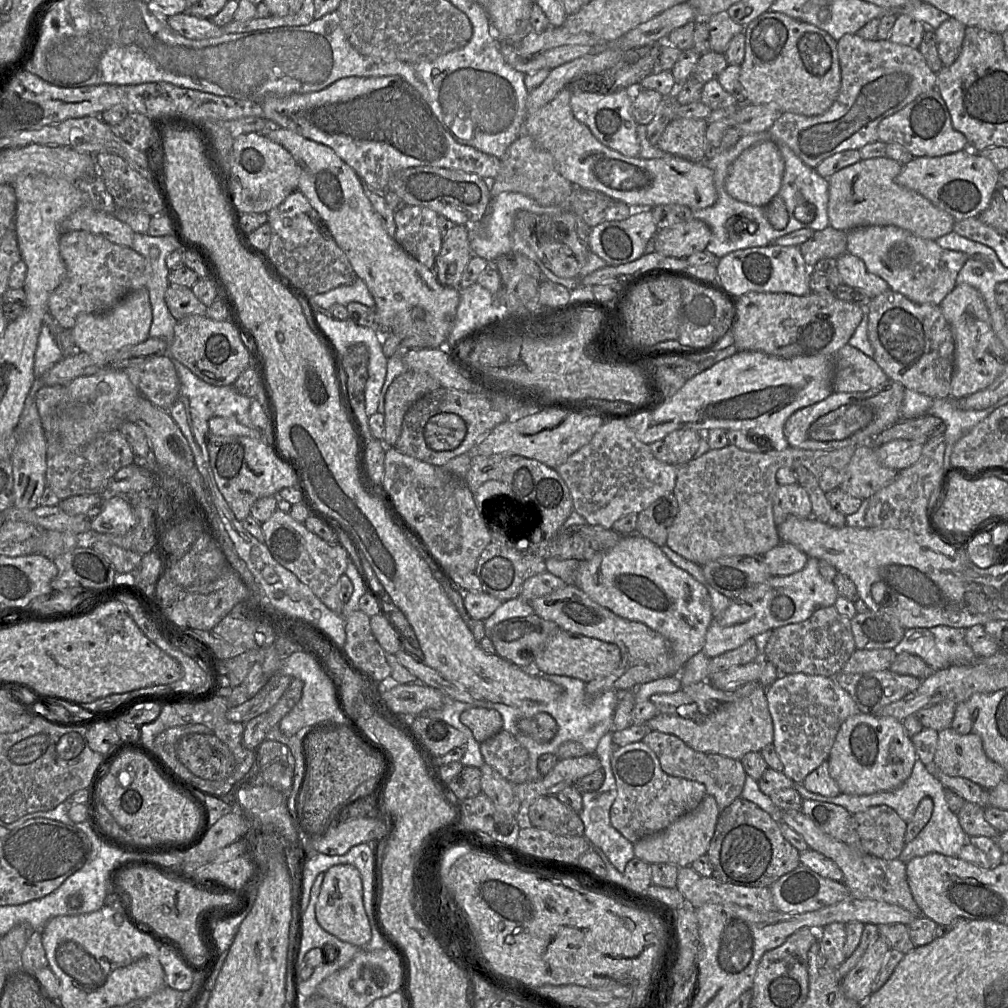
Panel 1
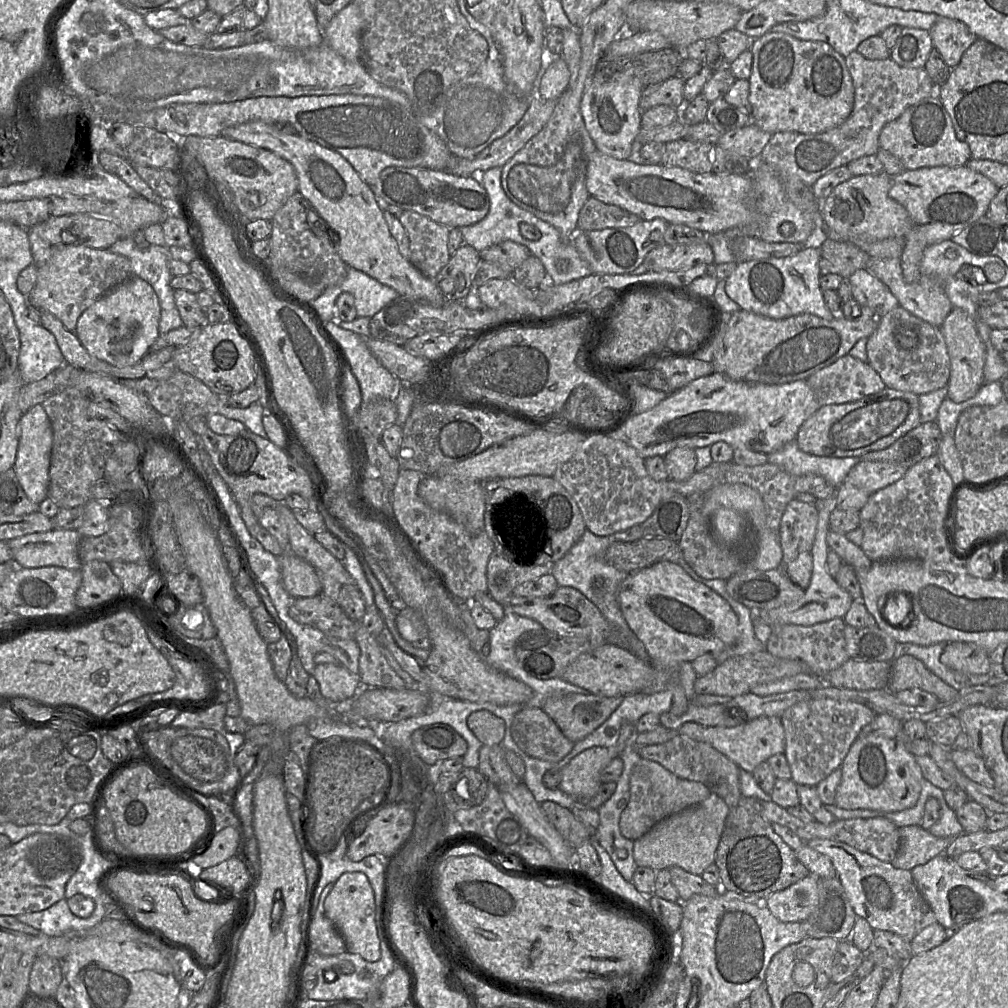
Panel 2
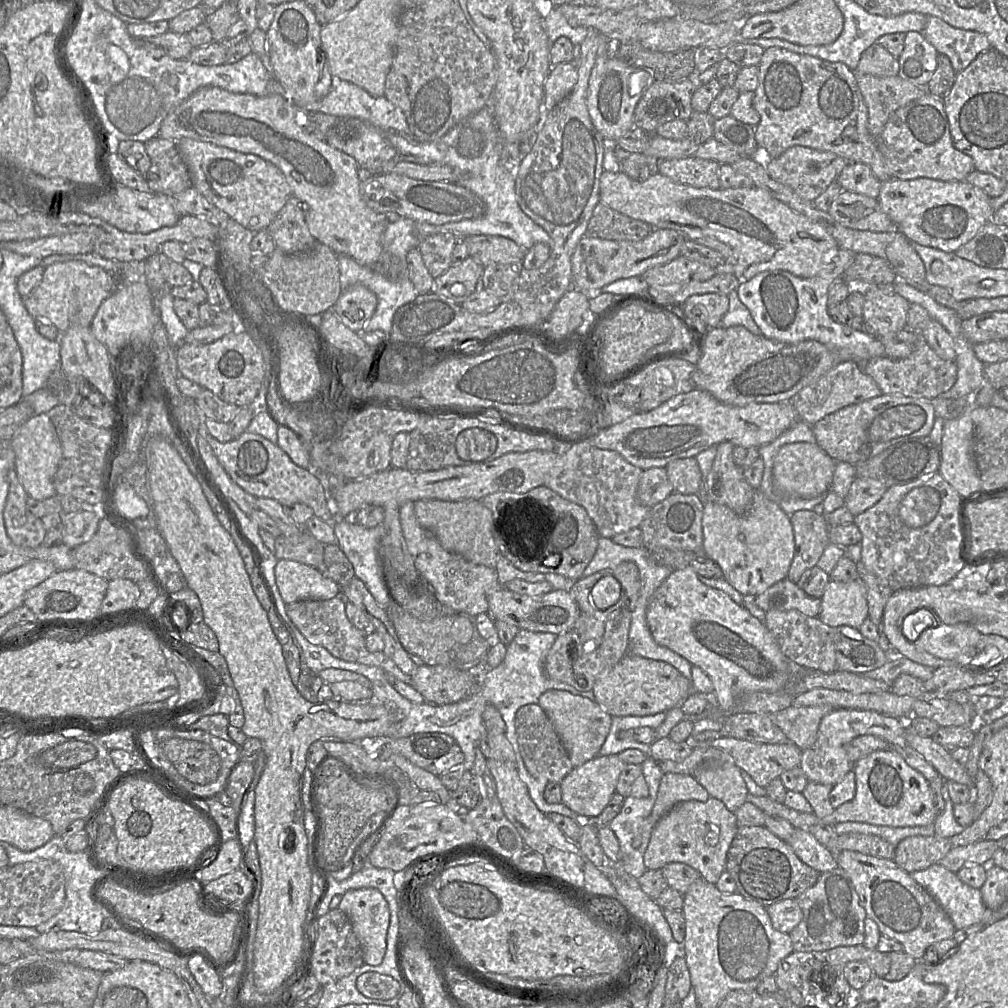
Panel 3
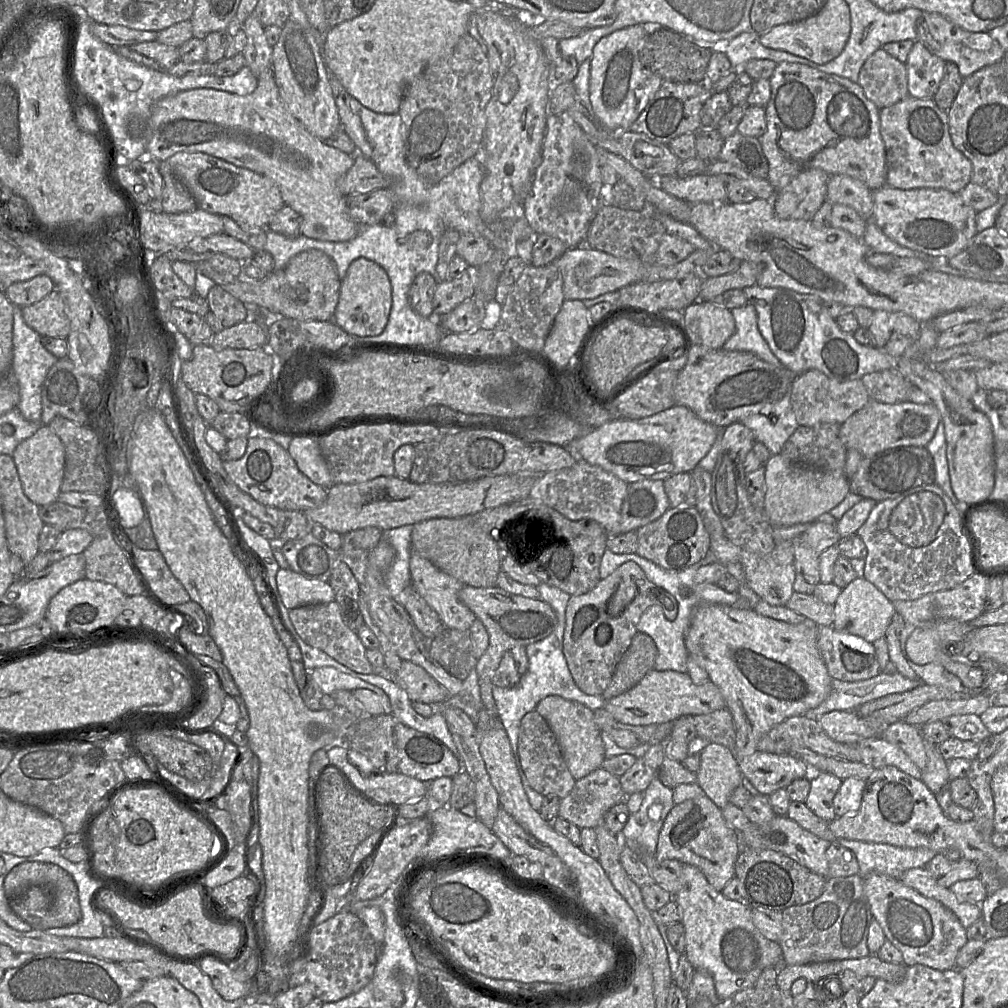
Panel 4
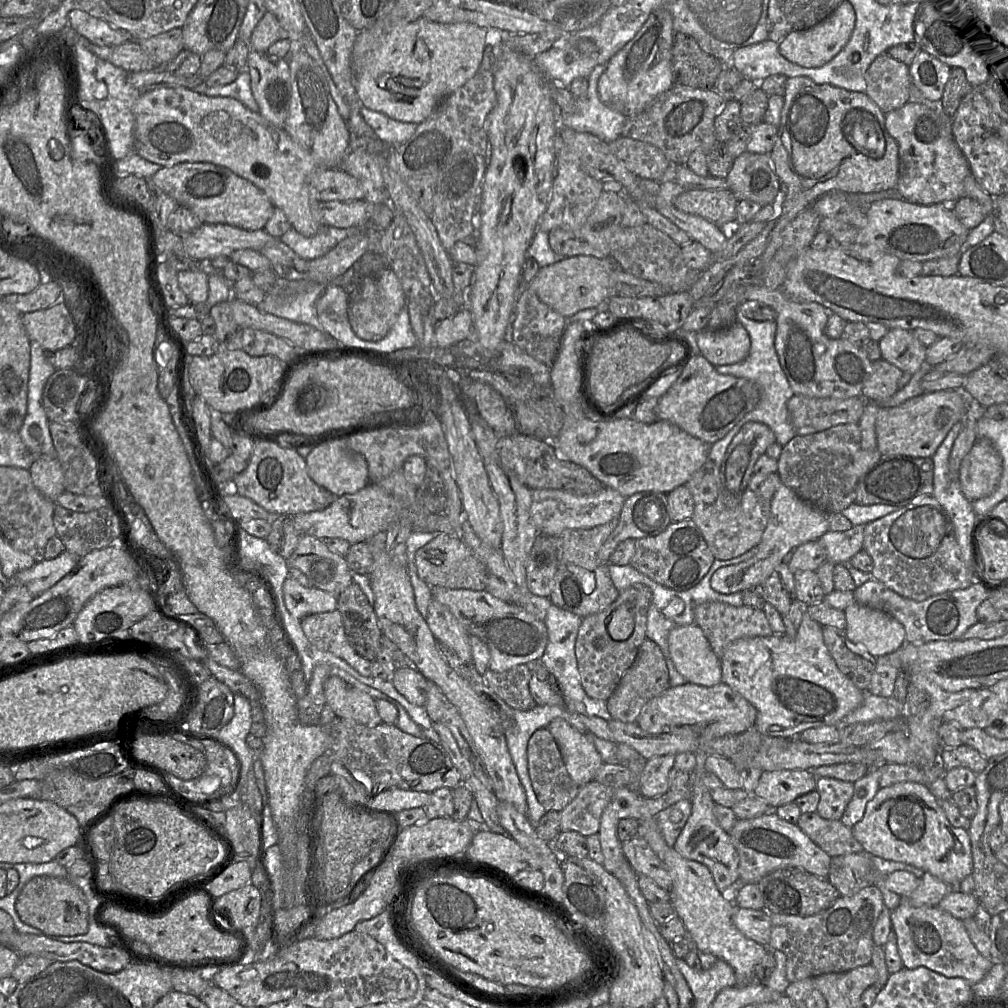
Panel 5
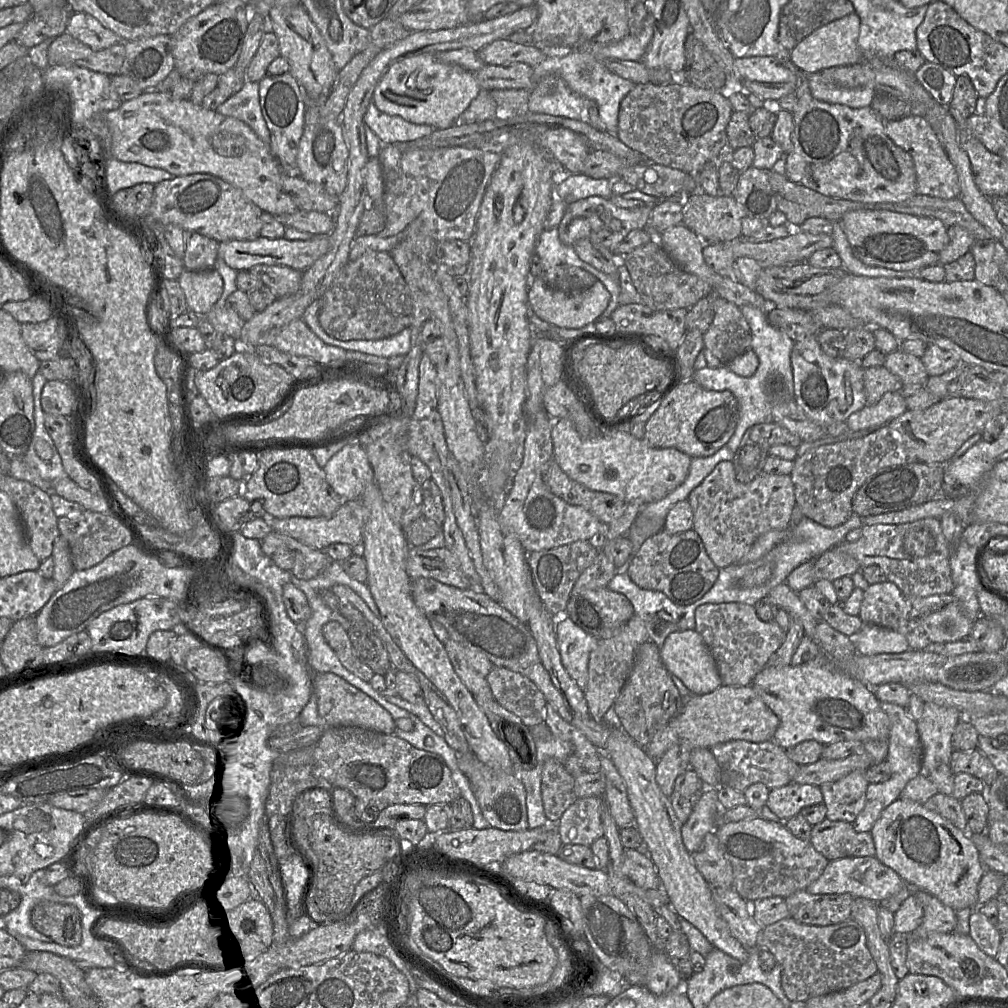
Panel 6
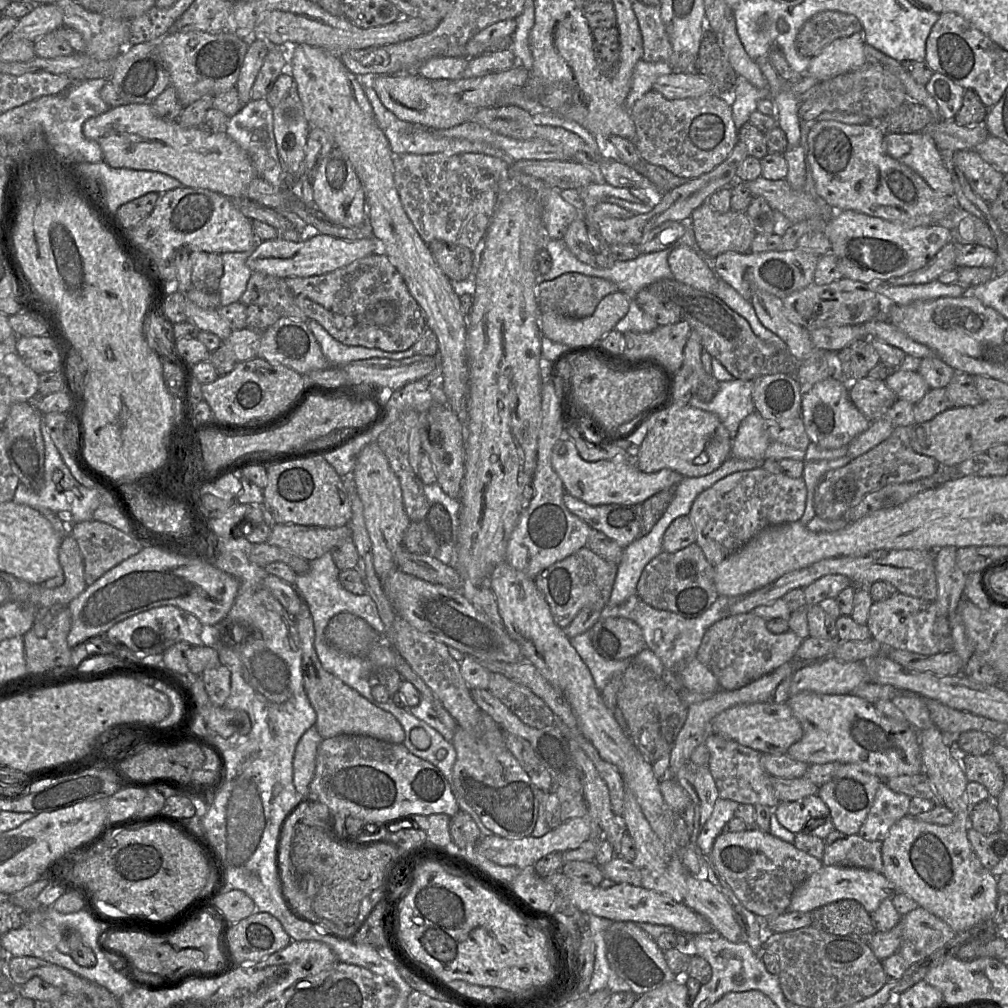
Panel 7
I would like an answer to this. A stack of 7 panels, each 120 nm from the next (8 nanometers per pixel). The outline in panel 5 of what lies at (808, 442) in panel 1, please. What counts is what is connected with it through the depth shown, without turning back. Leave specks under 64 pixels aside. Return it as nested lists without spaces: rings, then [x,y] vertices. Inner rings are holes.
[[[959,391],[925,393],[896,406],[879,406],[875,424],[877,449],[882,455],[905,455],[932,458],[944,438],[957,424],[964,411],[964,400]]]

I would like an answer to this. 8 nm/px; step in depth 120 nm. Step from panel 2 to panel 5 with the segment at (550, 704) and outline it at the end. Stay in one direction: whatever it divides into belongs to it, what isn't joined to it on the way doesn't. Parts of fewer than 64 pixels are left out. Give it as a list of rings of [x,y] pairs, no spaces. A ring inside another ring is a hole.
[[[555,718],[546,727],[553,736],[566,769],[578,787],[593,780],[602,759],[590,735],[582,733],[562,718]]]

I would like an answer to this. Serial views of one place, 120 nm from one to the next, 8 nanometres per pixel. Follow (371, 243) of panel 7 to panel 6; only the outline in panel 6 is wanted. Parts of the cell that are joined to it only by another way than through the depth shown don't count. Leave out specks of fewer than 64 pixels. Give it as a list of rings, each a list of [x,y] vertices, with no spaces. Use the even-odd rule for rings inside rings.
[[[328,234],[314,235],[314,237],[308,240],[287,240],[285,238],[269,239],[258,236],[253,240],[230,240],[219,243],[218,258],[222,258],[229,267],[236,271],[248,271],[251,267],[260,264],[282,265],[293,268],[295,270],[303,271],[309,268],[328,251],[329,244],[330,242]]]

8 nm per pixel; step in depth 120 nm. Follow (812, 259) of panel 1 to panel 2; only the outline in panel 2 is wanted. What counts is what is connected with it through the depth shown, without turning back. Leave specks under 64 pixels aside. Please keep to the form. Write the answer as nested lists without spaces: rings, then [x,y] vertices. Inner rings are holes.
[[[827,237],[819,249],[821,274],[833,273],[848,279],[856,270],[869,269],[870,256],[851,242]]]

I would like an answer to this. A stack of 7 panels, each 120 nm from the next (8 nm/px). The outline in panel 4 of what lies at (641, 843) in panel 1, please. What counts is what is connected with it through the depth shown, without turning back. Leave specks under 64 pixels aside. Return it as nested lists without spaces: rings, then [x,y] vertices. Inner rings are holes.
[[[705,793],[673,806],[659,834],[655,856],[659,860],[675,859],[697,867],[710,885],[722,892],[735,876],[735,863],[740,850],[739,832],[725,821],[722,809]]]

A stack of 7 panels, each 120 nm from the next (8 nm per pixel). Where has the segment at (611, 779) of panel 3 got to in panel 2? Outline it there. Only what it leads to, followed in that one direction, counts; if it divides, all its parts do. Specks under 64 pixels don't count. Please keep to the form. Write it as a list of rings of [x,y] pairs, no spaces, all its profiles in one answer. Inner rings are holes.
[[[623,723],[614,746],[592,747],[571,759],[561,769],[559,788],[577,801],[588,801],[593,798],[602,784],[603,769],[621,755],[626,747],[626,741],[634,731],[634,725]]]

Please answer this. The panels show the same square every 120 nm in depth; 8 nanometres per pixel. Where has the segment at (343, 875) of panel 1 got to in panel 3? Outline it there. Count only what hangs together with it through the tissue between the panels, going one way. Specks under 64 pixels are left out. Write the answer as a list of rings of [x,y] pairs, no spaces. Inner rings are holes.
[[[360,888],[347,891],[337,907],[346,914],[363,952],[363,961],[371,966],[380,965],[387,948],[387,933],[390,925],[390,910],[387,901],[375,888]]]

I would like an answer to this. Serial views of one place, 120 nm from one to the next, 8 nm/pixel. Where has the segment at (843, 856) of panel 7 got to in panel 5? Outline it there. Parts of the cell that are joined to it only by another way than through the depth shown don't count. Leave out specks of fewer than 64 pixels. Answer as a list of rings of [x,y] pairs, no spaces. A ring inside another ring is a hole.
[[[801,813],[797,825],[831,858],[862,852],[852,830],[840,820],[827,820],[818,813]]]

